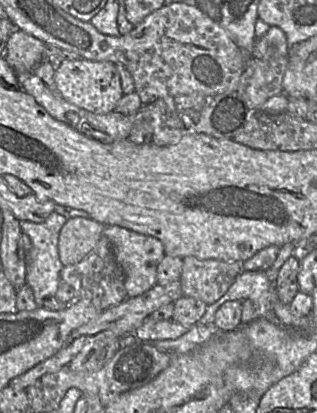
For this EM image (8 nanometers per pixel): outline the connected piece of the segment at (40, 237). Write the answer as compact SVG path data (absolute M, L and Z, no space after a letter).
M52 212L42 223L19 221L21 233L26 234L32 242L32 248L27 255L26 283L31 287L38 307L43 307L44 300L55 296L57 292L64 267L58 253L59 233L67 220L63 215Z

